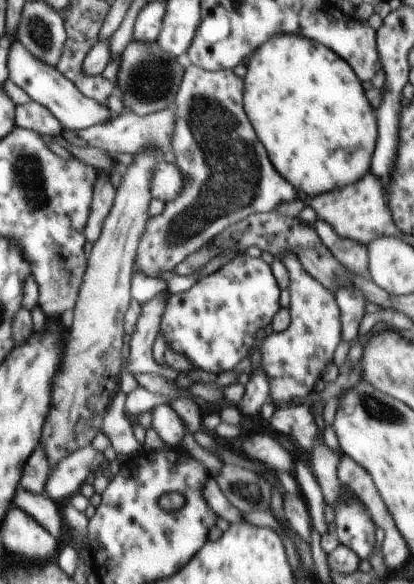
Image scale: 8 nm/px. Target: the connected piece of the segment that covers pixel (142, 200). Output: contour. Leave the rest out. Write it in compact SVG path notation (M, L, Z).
M154 149L140 151L134 155L130 165L122 168L123 177L120 186L115 189L114 205L102 225L98 241L88 255L88 279L84 279L80 303L74 307L72 343L68 343L64 375L60 375L60 383L56 383L56 411L52 411L52 419L48 419L48 431L44 431L44 443L40 443L51 469L80 447L92 445L92 437L96 437L102 427L106 405L118 391L116 375L122 367L122 335L124 313L130 305L130 275L134 259L138 259L138 243L142 243L142 233L147 229L150 219L148 205L151 205L153 198L151 181L152 171L158 162L157 156Z

